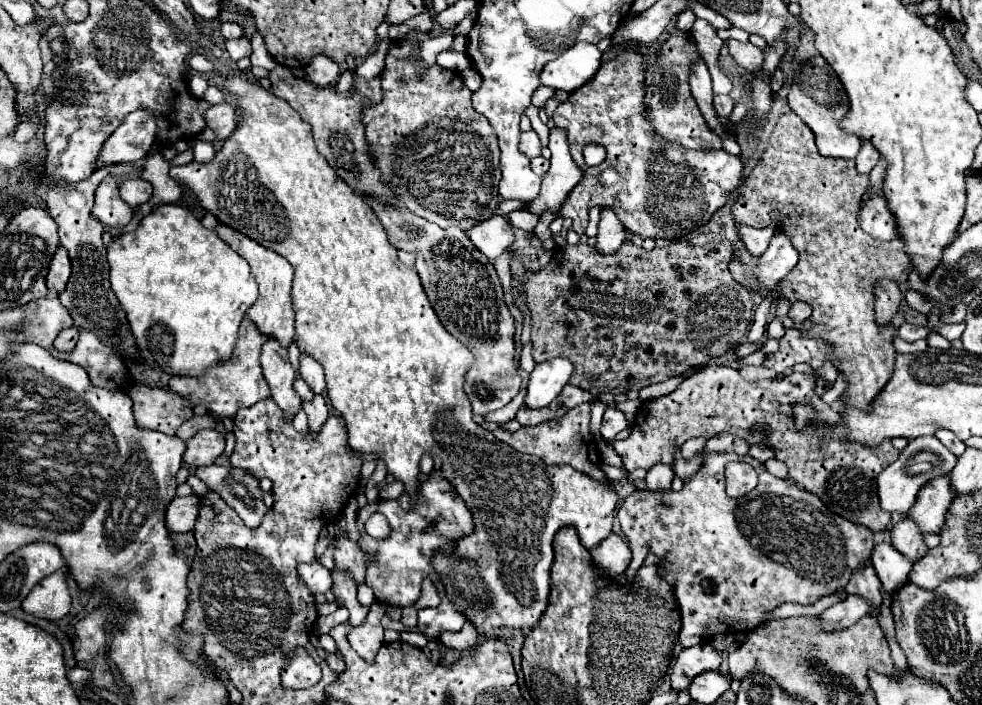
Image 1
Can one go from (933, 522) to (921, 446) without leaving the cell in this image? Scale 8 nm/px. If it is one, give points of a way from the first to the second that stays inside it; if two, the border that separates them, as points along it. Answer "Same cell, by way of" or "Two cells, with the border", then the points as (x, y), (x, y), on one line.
Two cells, with the border (907, 516), (908, 511), (910, 511), (915, 503), (920, 489), (928, 481), (934, 480), (934, 477), (951, 472)

